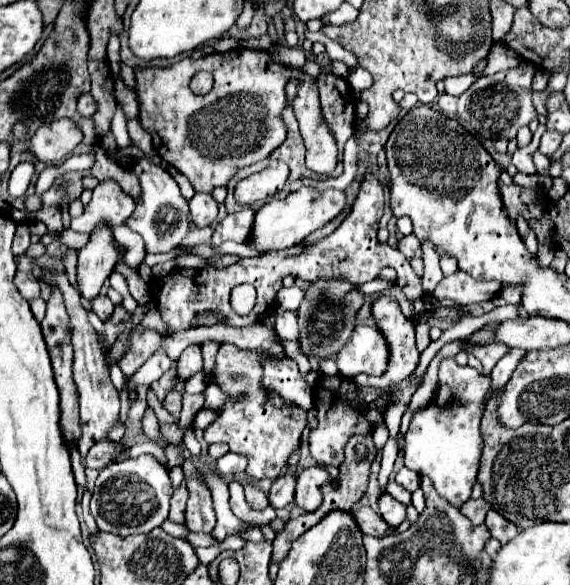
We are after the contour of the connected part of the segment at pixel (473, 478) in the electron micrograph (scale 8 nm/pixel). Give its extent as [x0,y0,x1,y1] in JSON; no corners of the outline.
[405,358,491,508]

